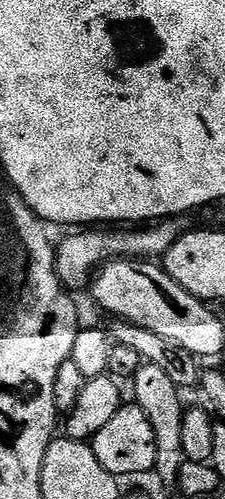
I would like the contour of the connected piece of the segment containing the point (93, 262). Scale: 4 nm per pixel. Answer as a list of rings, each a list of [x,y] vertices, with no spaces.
[[[166,218],[160,222],[154,223],[152,226],[137,226],[132,230],[125,230],[129,232],[117,232],[121,230],[74,231],[77,232],[74,236],[69,236],[62,244],[60,241],[60,243],[56,245],[57,273],[65,283],[66,288],[70,290],[81,290],[94,279],[95,273],[104,268],[110,260],[131,260],[136,258],[146,262],[156,261],[158,258],[165,257],[167,250],[171,250],[171,246],[175,246],[175,242],[179,237],[185,235],[187,231],[187,225],[184,224],[185,222],[186,221],[181,218]]]

